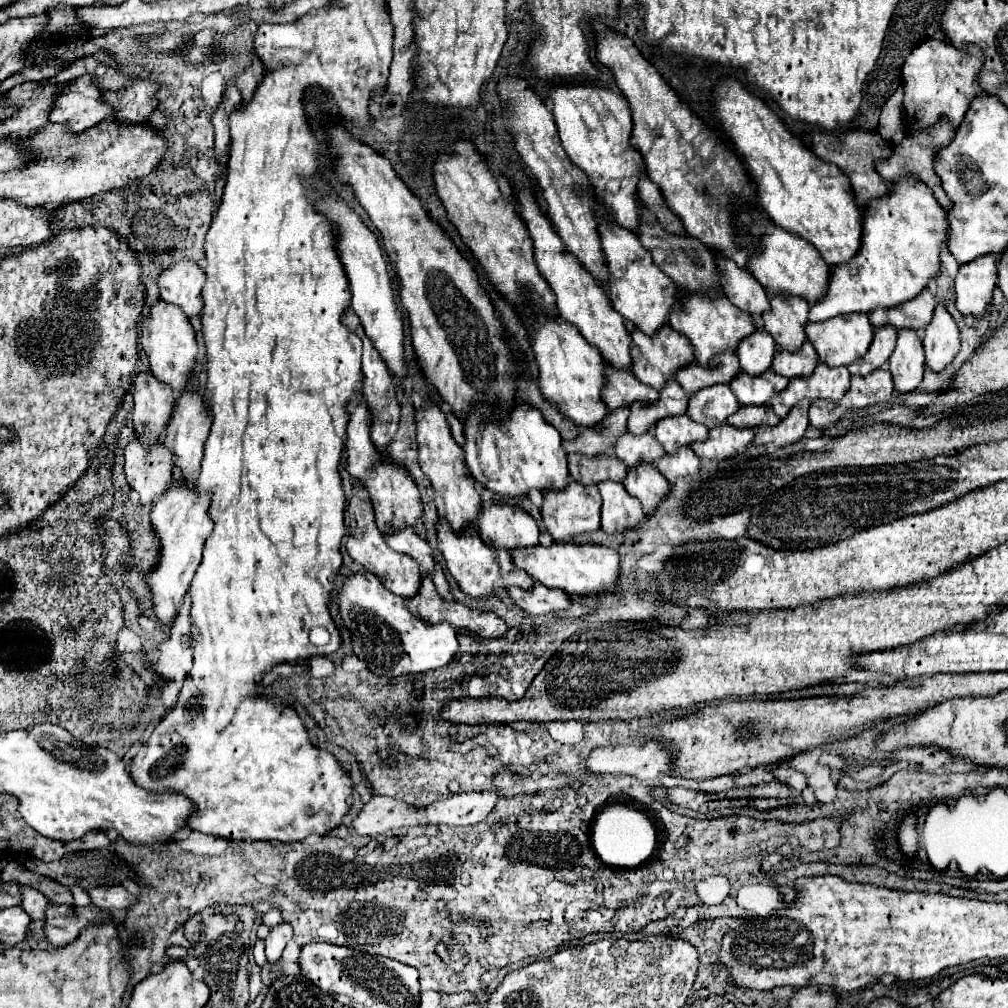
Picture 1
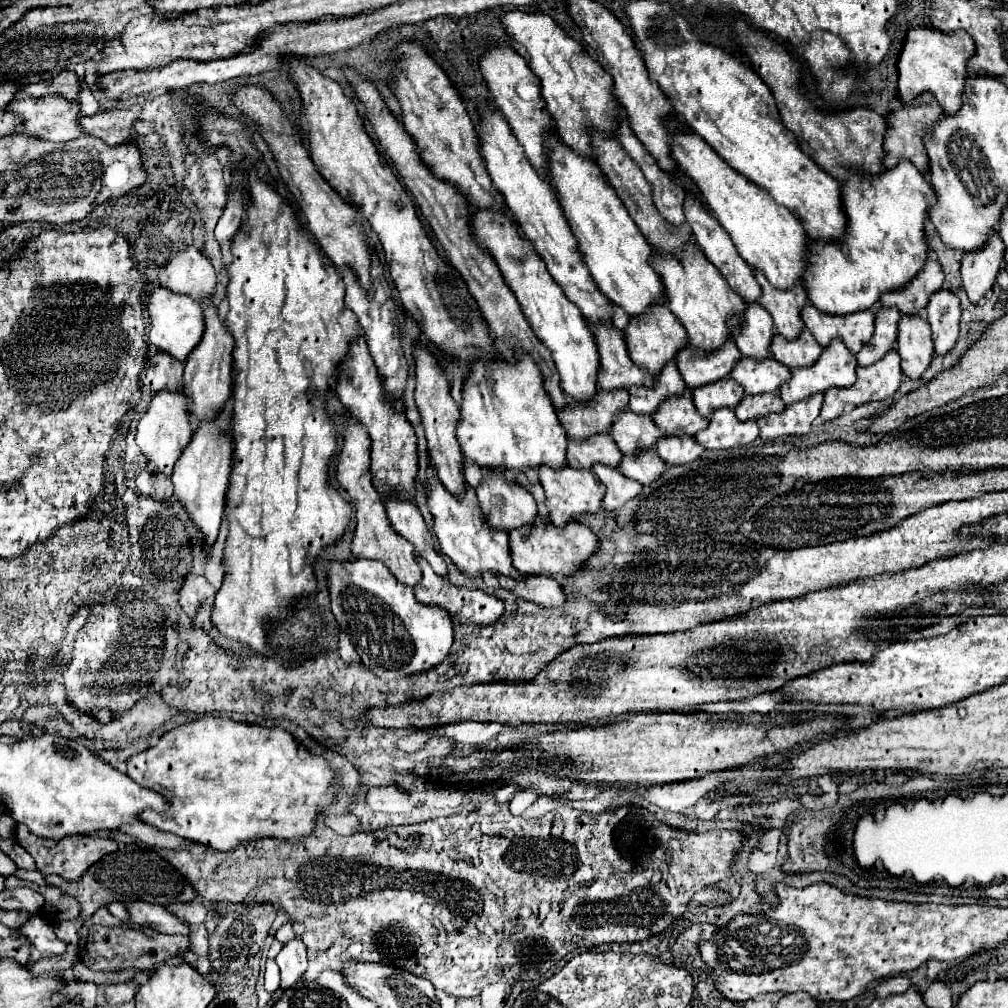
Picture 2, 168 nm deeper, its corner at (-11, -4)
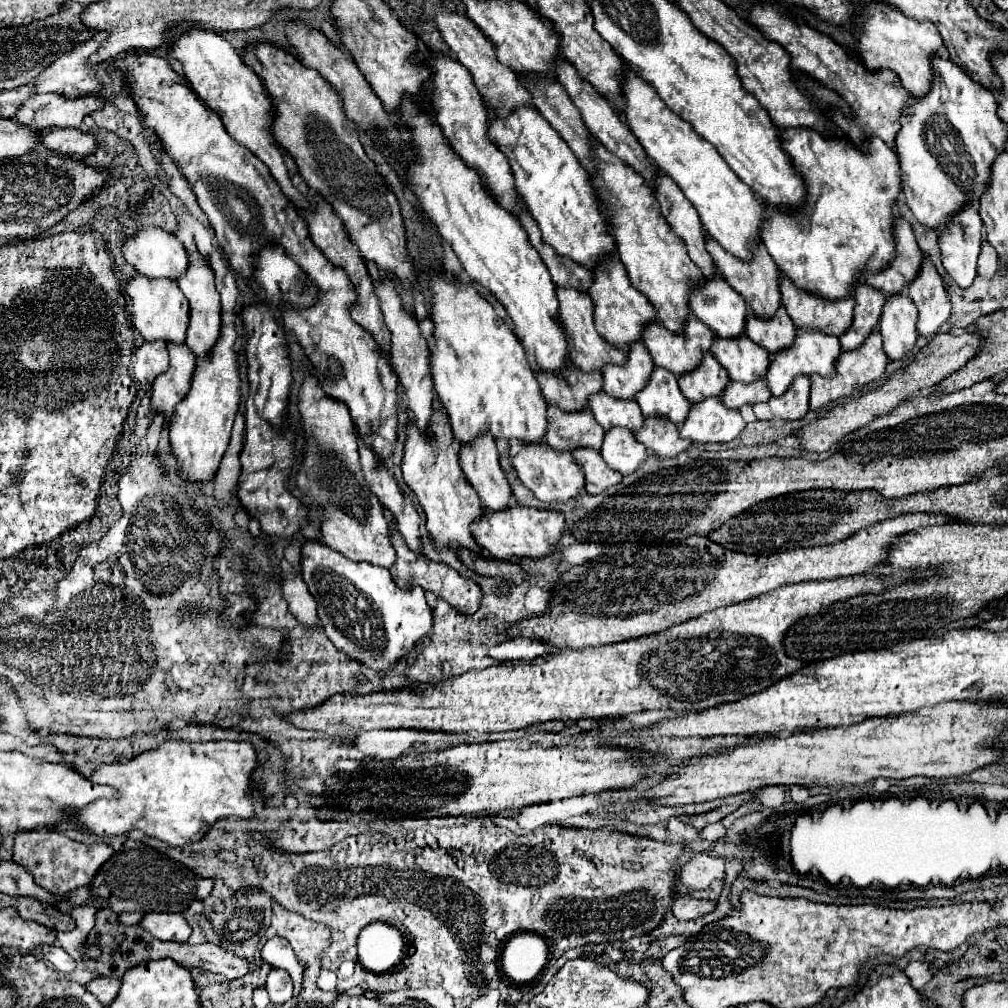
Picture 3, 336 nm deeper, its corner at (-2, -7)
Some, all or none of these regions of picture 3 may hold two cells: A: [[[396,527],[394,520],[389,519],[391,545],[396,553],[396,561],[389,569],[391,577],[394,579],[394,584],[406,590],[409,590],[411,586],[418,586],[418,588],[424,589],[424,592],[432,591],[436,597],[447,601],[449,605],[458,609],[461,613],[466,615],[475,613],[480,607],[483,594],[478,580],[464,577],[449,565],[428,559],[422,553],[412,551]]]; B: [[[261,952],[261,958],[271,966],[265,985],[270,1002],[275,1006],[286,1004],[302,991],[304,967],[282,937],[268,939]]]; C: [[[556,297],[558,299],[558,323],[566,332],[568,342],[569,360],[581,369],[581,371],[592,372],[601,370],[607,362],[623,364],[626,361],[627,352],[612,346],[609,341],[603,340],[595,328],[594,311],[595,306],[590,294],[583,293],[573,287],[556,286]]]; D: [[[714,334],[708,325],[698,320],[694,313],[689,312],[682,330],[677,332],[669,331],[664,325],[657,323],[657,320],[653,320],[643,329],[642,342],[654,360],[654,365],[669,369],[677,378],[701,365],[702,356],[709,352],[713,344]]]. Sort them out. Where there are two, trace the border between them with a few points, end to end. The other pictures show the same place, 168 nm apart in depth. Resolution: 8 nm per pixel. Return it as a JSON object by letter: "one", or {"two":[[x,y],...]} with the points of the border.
{"A":"one","B":{"two":[[271,968],[279,967],[287,973],[292,983],[292,994],[294,996]]},"C":"one","D":"one"}

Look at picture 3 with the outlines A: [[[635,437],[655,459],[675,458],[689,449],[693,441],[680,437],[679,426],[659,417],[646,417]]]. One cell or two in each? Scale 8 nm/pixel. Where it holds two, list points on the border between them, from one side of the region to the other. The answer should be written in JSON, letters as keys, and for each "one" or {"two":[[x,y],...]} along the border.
{"A":"one"}

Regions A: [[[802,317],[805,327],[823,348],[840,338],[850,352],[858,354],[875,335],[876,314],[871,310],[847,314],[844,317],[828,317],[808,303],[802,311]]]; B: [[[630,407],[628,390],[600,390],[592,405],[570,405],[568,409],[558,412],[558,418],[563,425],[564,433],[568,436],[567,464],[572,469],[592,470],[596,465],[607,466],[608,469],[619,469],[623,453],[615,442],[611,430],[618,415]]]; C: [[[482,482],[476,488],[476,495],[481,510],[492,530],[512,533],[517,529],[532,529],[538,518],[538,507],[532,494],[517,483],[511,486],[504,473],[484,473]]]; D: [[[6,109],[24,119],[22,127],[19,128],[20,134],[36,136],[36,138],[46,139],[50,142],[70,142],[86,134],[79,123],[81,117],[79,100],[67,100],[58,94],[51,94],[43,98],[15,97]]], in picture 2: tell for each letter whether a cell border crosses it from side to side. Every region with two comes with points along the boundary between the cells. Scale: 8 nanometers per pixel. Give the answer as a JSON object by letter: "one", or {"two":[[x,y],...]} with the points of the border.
{"A":"one","B":{"two":[[609,433],[596,435],[583,443],[569,440]]},"C":"one","D":"one"}

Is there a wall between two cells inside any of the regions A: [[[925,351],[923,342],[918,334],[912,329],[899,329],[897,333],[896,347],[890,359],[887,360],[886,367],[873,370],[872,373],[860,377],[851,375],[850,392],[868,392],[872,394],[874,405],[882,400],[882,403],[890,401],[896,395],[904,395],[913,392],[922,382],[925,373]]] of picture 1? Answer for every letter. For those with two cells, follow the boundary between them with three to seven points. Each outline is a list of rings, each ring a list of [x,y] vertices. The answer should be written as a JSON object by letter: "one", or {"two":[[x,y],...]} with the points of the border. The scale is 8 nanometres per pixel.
{"A":{"two":[[885,367],[891,375],[896,394]]}}

